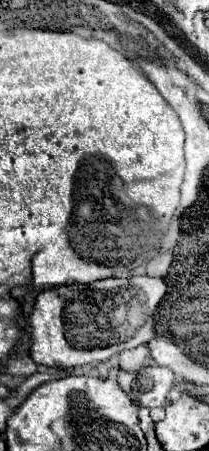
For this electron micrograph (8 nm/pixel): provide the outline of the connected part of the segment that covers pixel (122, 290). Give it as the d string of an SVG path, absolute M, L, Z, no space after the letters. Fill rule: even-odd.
M149 276L107 278L107 280L97 280L93 284L75 284L73 282L73 284L43 290L37 296L35 308L29 318L31 338L33 338L31 358L37 364L45 364L45 366L75 368L75 366L83 366L83 364L105 362L111 356L119 354L121 350L145 344L149 338L153 338L153 332L155 332L153 314L165 294L167 294L167 284L161 278L149 278Z

